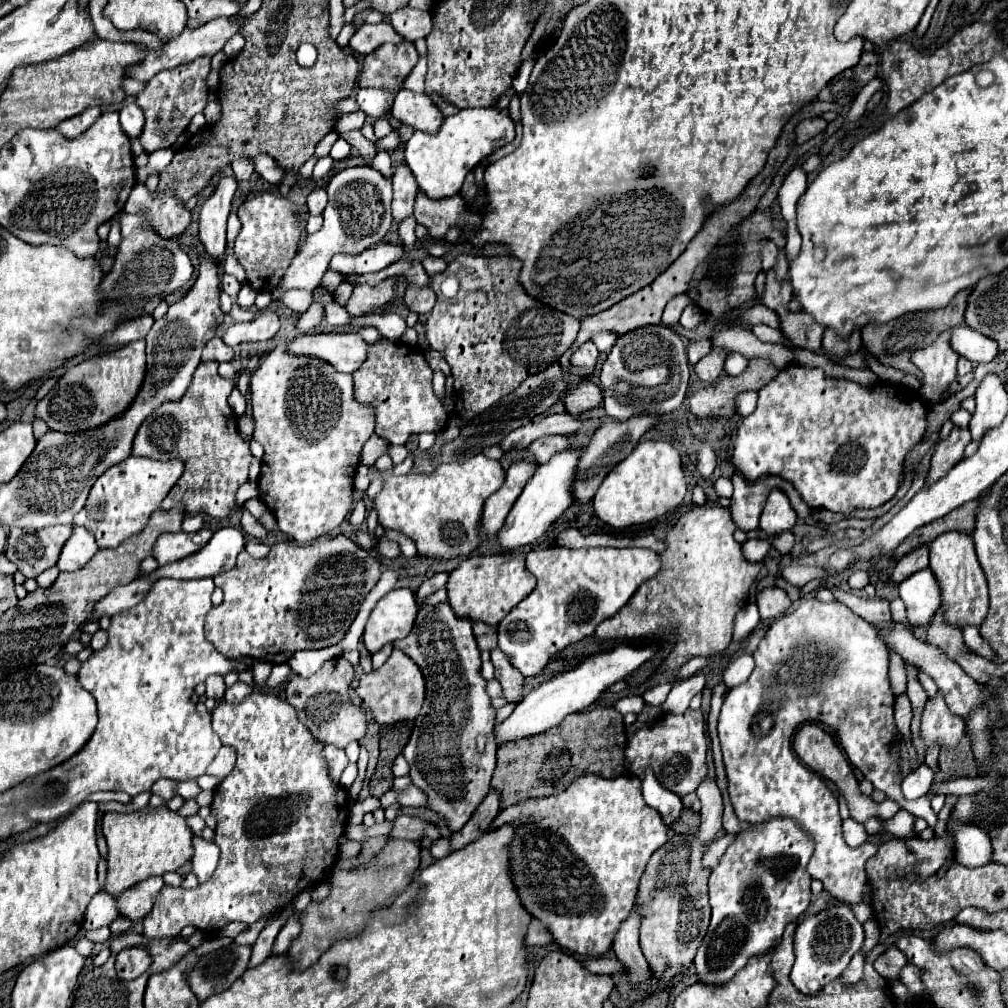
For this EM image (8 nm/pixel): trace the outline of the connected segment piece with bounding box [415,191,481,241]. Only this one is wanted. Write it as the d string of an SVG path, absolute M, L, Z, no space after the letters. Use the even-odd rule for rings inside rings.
M423 191L417 193L415 219L419 225L427 227L429 235L437 241L445 237L451 227L471 227L477 231L481 227L481 215L467 211L465 202L459 195L445 199L429 199Z

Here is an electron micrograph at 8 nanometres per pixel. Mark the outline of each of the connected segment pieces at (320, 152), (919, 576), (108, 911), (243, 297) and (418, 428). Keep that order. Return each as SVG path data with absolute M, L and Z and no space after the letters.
M329 131L319 143L317 143L317 149L315 149L315 155L317 157L325 157L325 155L329 155L329 149L331 149L331 145L337 141L337 131Z
M931 569L917 571L909 579L905 579L899 585L899 593L907 607L907 621L911 627L927 625L939 609L939 587L935 587Z
M99 891L95 899L91 899L85 919L83 919L83 929L99 929L99 927L109 927L115 919L119 917L115 901L109 893Z
M243 285L241 291L239 291L237 303L239 303L241 307L251 307L251 305L255 303L255 295L257 295L257 291L255 291L251 285Z
M381 339L369 345L367 361L353 373L355 397L375 405L375 433L389 443L405 445L413 433L439 433L447 425L447 413L431 387L431 367L421 351L405 343Z

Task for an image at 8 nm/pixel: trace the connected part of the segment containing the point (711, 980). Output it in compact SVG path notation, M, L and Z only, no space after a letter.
M771 819L737 835L709 877L713 915L693 961L699 983L727 985L751 957L763 957L779 943L785 925L809 907L811 875L805 869L811 851L811 837L789 819Z

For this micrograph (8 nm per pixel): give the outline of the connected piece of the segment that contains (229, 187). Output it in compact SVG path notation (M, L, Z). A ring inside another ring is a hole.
M221 177L215 191L199 209L199 239L205 245L205 251L209 251L217 261L221 261L225 253L225 227L235 189L235 177Z

